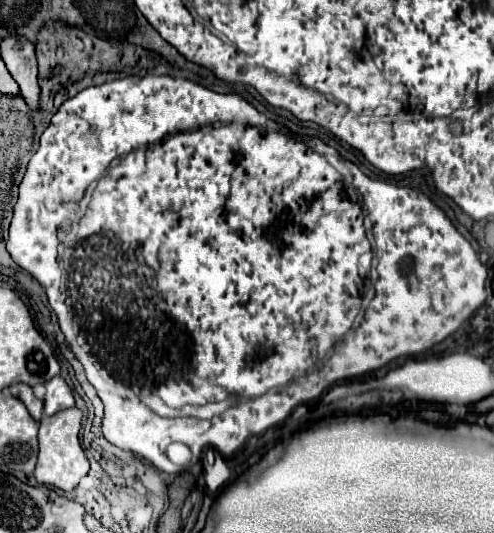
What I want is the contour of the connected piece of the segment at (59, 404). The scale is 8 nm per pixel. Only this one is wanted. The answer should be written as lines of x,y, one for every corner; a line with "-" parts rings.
53,377
51,381
45,383
47,387
47,395
45,395
45,415
53,415
57,411
63,411
63,409
69,409
75,405
75,399
73,399
73,393
69,389
69,385
63,381
63,377

